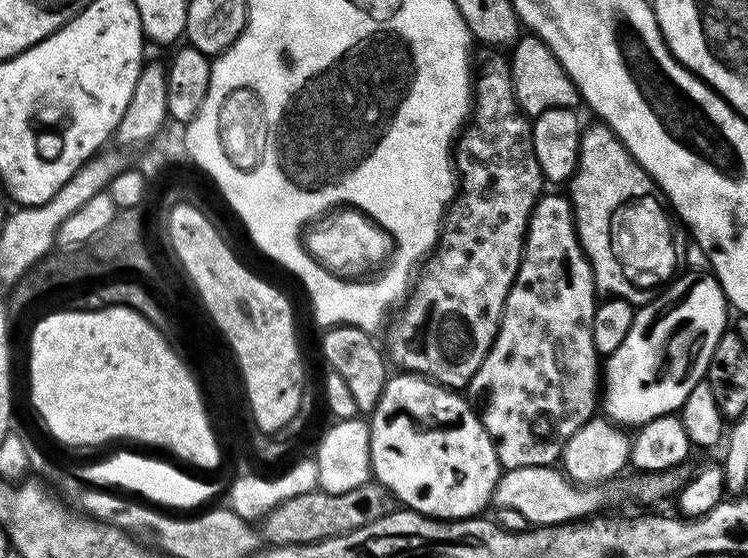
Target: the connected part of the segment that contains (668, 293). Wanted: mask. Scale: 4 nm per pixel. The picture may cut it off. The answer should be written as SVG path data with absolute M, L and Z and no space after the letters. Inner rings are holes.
M711 271L686 272L685 276L677 275L650 303L635 309L626 338L622 338L618 350L607 353L608 365L602 368L602 412L614 425L639 426L659 416L679 413L690 390L707 377L711 356L730 324L730 305Z

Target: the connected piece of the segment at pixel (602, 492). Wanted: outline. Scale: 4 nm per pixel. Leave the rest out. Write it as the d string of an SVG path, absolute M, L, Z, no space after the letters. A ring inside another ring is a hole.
M543 464L542 466L522 466L501 471L500 481L492 495L492 504L496 508L518 510L528 519L529 525L542 528L555 528L557 524L571 524L592 518L599 508L612 504L620 496L616 482L599 483L595 486L581 486L573 483L559 467Z

